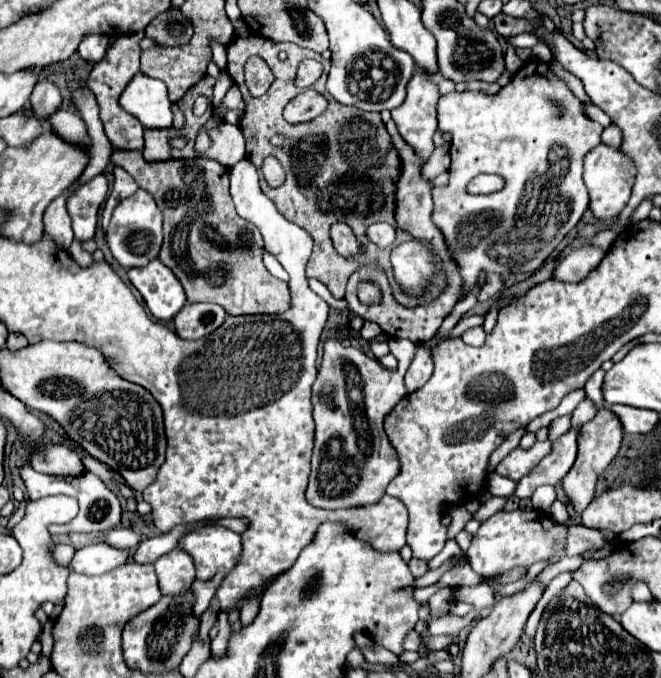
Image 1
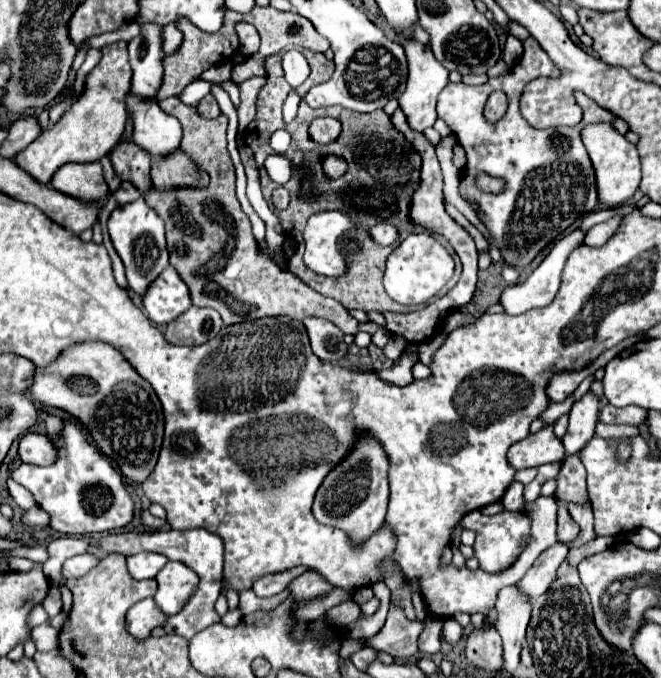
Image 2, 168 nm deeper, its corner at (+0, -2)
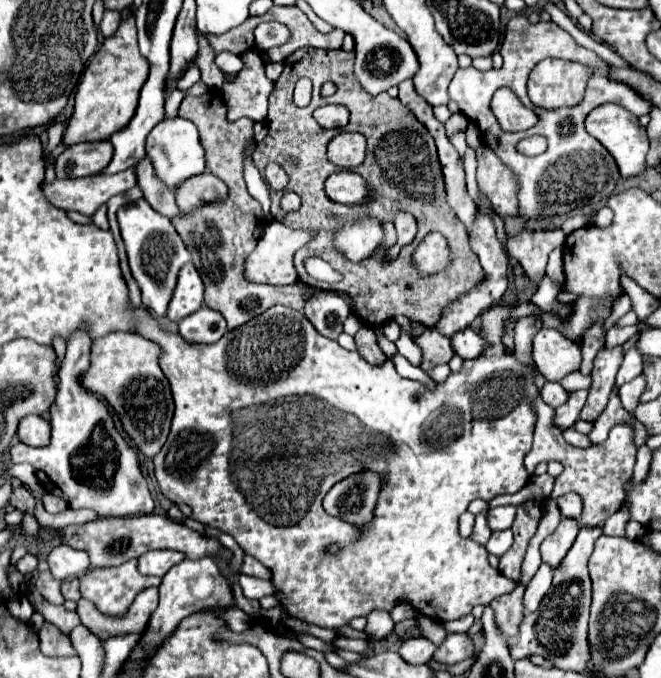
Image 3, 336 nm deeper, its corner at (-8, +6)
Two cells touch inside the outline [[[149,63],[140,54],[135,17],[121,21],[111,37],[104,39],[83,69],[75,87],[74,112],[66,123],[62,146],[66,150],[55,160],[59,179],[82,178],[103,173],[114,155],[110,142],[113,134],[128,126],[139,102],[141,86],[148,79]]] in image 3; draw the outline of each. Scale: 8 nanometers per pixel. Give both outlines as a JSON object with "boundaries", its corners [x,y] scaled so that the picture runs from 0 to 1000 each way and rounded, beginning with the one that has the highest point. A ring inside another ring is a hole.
{"boundaries":[[[[204,25],[183,31],[168,55],[157,58],[126,102],[113,128],[112,165],[100,181],[94,215],[109,217],[127,209],[166,208],[171,198],[194,186],[210,150],[213,127],[224,117],[225,93],[212,80]]],[[[166,208],[127,209],[100,218],[83,236],[89,264],[124,263],[156,255],[172,229]]]]}

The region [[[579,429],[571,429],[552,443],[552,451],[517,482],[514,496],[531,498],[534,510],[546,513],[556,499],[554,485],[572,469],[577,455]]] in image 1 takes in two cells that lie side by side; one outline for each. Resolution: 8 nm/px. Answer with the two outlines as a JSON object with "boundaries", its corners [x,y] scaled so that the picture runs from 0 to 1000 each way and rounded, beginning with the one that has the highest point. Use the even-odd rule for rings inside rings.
{"boundaries":[[[[864,633],[835,653],[835,665],[797,702],[782,711],[778,732],[803,735],[814,718],[850,711],[865,692],[873,671],[876,633]]],[[[821,715],[812,720],[806,732],[803,732],[803,742],[806,743],[808,752],[815,752],[826,757],[831,752],[834,743],[841,736],[841,726],[835,715]]]]}

